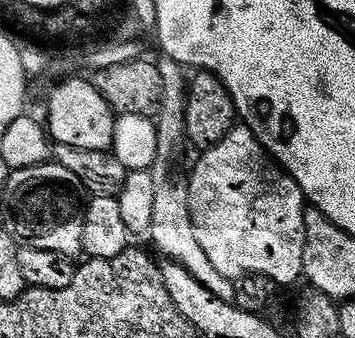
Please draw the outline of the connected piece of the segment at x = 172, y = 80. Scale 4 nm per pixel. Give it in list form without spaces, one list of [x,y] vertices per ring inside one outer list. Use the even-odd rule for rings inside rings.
[[[161,55],[156,58],[156,65],[157,68],[159,69],[159,75],[163,80],[163,93],[161,94],[161,105],[160,107],[157,108],[155,112],[155,126],[157,128],[157,157],[156,157],[156,162],[154,162],[151,170],[153,172],[153,180],[155,181],[155,202],[154,202],[154,207],[153,207],[153,212],[151,212],[151,221],[153,222],[151,226],[149,226],[149,230],[147,232],[148,238],[153,238],[153,243],[155,246],[158,247],[159,250],[162,251],[163,254],[165,254],[164,258],[166,260],[178,263],[179,265],[185,267],[187,269],[187,273],[191,273],[191,277],[195,277],[195,281],[199,281],[200,283],[205,286],[205,288],[208,289],[213,294],[213,298],[215,299],[227,299],[227,300],[232,300],[233,297],[233,285],[234,285],[234,280],[228,279],[227,277],[223,277],[223,273],[219,273],[219,269],[215,269],[215,265],[211,265],[211,261],[207,261],[207,253],[203,253],[202,247],[199,245],[198,239],[195,237],[195,229],[191,225],[191,221],[189,220],[189,193],[188,190],[184,186],[181,187],[179,184],[176,183],[175,180],[172,179],[171,176],[169,176],[169,167],[165,162],[168,161],[169,158],[172,157],[173,154],[176,153],[177,151],[177,142],[182,142],[183,139],[183,132],[185,129],[185,100],[187,98],[187,93],[186,93],[186,87],[187,87],[187,81],[183,72],[183,67],[182,64],[177,63],[174,61],[173,58],[166,56],[166,55]]]

